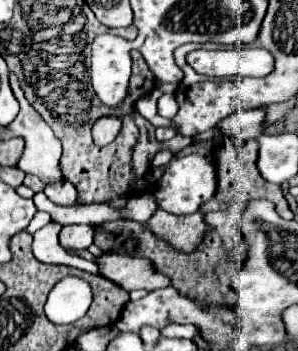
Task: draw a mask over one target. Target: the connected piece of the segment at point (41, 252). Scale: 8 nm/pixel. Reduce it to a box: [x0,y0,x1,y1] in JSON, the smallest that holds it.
[32,221,100,275]

